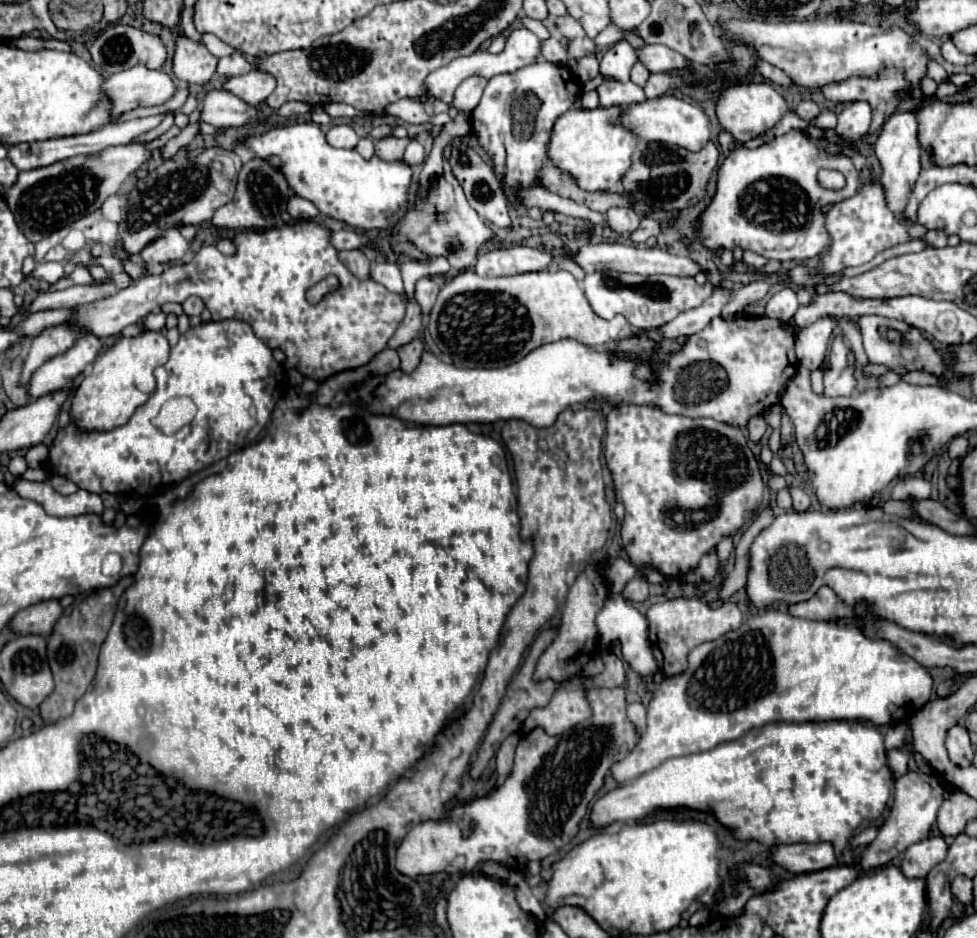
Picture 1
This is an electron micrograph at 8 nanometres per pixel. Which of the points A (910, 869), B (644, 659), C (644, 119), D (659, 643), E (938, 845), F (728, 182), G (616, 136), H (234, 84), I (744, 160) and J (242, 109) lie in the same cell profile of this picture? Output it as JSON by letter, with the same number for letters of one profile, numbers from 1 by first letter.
{"A":1,"B":2,"C":3,"D":4,"E":1,"F":5,"G":6,"H":7,"I":5,"J":8}

